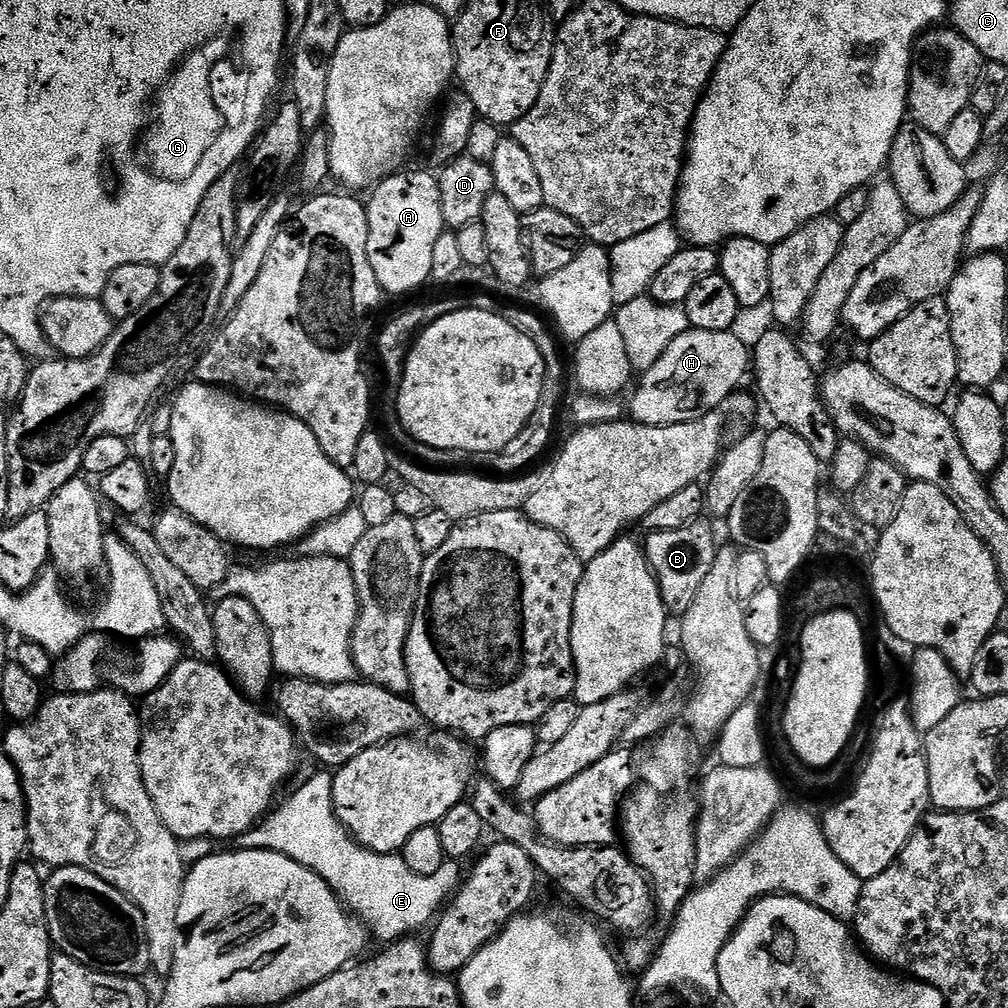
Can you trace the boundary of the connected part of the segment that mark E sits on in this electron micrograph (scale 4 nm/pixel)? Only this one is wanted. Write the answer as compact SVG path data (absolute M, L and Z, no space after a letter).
M317 770L305 785L293 791L293 796L285 804L277 803L256 827L236 837L235 847L246 852L250 850L277 852L286 858L294 858L294 862L314 870L314 874L322 877L336 891L348 911L358 917L360 923L375 939L377 936L378 939L384 940L383 942L395 942L401 938L411 937L419 928L427 929L437 919L438 913L445 907L449 897L459 889L462 883L461 865L457 861L445 859L442 870L438 870L438 874L423 876L414 874L414 870L406 866L403 855L372 852L362 847L336 816L332 801L332 777L331 771Z

